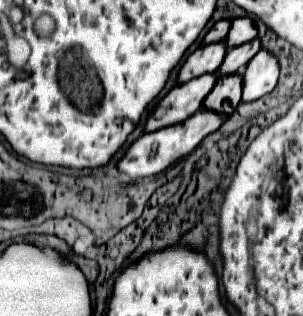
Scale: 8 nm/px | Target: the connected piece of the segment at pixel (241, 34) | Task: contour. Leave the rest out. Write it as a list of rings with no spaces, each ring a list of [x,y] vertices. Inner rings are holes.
[[[237,18],[231,22],[231,30],[225,38],[225,44],[227,44],[227,48],[235,48],[235,46],[251,42],[255,38],[257,38],[257,28],[251,22],[251,18]]]

